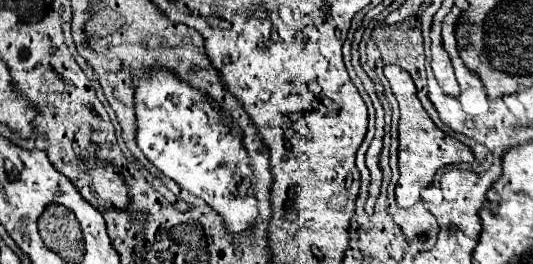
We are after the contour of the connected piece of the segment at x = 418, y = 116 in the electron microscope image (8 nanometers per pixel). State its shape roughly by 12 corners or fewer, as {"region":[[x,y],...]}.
{"region":[[400,66],[384,76],[400,104],[396,206],[410,208],[436,170],[472,162],[434,126]]}

